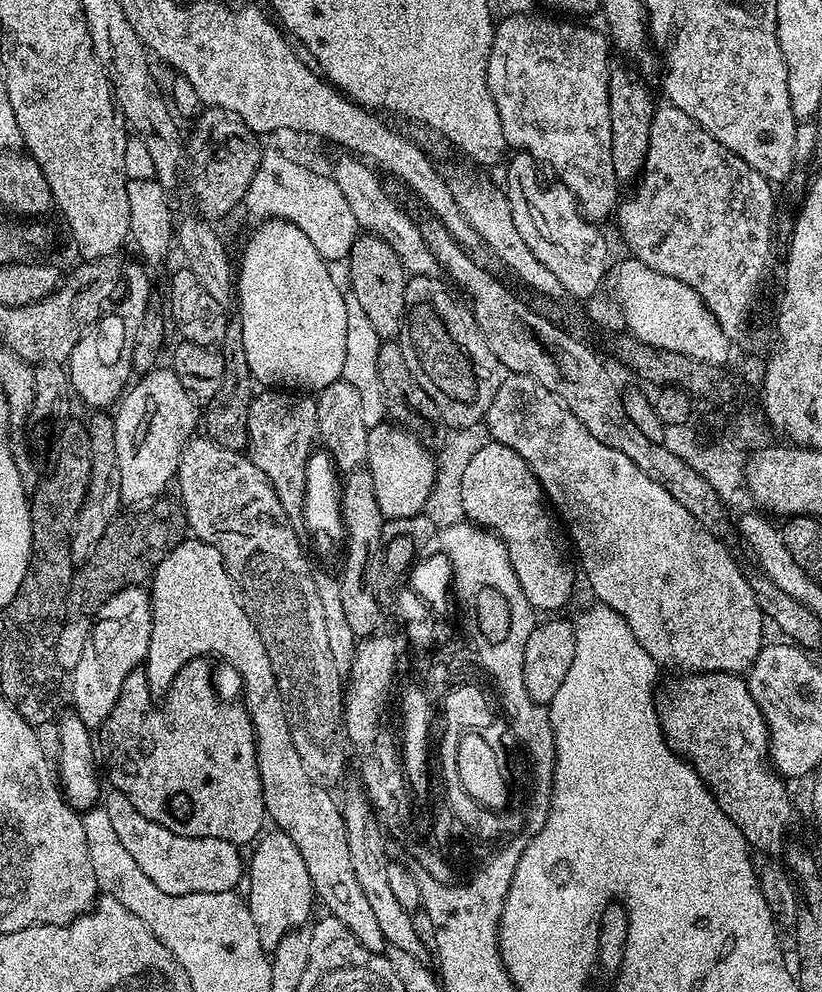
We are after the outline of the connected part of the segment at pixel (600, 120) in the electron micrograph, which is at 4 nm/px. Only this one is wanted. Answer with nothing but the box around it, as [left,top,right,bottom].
[488,14,618,222]

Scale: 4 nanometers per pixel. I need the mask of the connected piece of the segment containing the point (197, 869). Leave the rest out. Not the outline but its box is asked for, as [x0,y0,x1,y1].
[102,790,246,896]

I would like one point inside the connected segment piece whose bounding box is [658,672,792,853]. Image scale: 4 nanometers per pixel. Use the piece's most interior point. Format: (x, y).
(711, 720)

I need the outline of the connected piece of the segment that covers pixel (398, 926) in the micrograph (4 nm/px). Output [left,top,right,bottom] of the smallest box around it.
[342,794,426,957]

